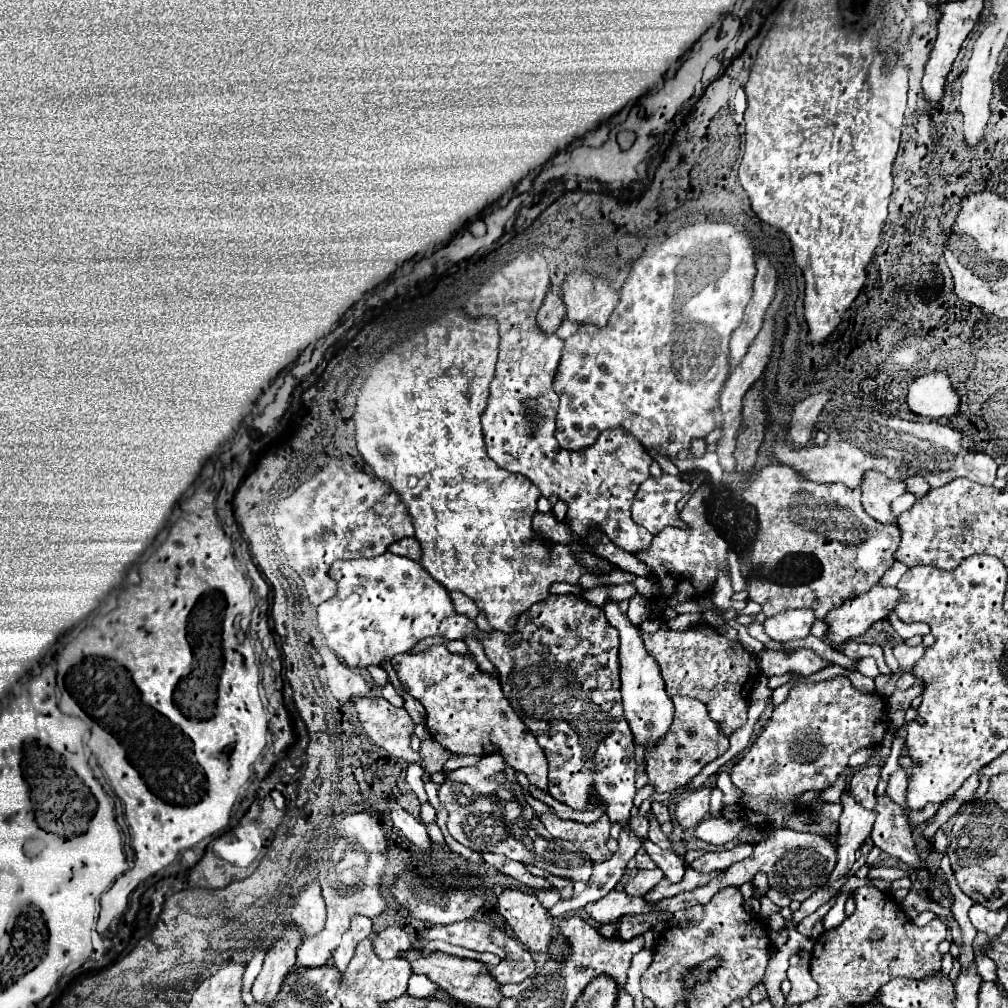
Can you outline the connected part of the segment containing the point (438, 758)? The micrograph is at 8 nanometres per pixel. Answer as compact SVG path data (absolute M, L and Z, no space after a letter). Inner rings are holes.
M428 738L422 742L422 748L420 748L420 758L424 758L424 772L428 774L434 774L434 772L440 772L444 762L450 758L450 750L444 750L444 746L436 744L436 740Z

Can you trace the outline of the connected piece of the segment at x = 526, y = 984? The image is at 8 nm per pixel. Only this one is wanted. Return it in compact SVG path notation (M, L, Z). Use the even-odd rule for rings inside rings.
M526 978L526 980L520 982L520 984L500 984L500 994L502 994L504 998L518 996L520 992L524 992L524 990L530 988L530 986L532 986L532 978Z

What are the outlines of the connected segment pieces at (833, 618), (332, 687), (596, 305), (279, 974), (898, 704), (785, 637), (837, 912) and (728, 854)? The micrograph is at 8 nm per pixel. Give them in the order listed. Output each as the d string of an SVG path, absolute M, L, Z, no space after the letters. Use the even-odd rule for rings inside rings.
M876 584L870 592L844 602L840 608L826 614L824 622L828 624L826 636L830 646L836 650L838 646L862 636L874 622L884 620L888 612L894 610L900 598L900 590L884 588Z
M320 648L320 656L326 670L328 690L342 706L348 706L354 698L368 696L368 684L358 670L348 668L330 648Z
M580 270L566 274L560 292L568 320L590 322L596 326L604 326L608 322L620 298L620 292L610 288L608 278L584 274Z
M288 924L268 948L264 966L254 980L252 996L256 1002L274 1002L284 976L296 962L296 950L302 944L302 932L296 924Z
M916 678L914 686L910 690L896 690L890 698L888 698L888 712L896 712L896 710L908 710L910 708L910 702L920 696L924 690L924 684L920 678Z
M788 610L780 612L772 618L766 618L764 632L776 642L790 642L800 640L810 634L810 626L814 622L812 610Z
M844 892L844 894L840 894L840 896L836 898L834 906L830 908L830 912L828 912L826 918L824 918L824 928L826 928L826 930L828 930L828 928L836 928L836 926L842 924L842 920L844 920L844 904L846 904L846 900L850 898L850 894L852 894L852 892Z
M740 844L740 846L736 846L734 850L708 852L708 854L700 856L700 858L696 858L690 866L692 866L694 870L702 872L702 874L714 872L714 870L722 872L722 870L726 870L728 866L732 866L734 862L740 862L740 860L748 858L748 854L752 854L752 850L754 850L754 846L752 846L752 844L750 844L750 846L748 846L748 844Z

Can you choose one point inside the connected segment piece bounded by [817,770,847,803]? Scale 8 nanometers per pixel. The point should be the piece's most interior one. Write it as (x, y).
(833, 793)

